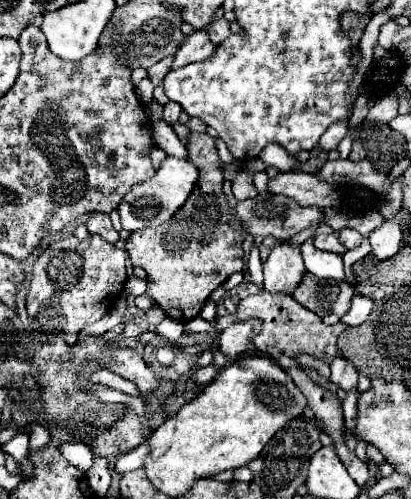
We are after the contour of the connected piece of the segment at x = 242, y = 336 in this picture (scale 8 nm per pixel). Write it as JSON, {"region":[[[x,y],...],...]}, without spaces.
{"region":[[[247,319],[247,321],[231,323],[219,337],[219,351],[223,355],[245,353],[247,345],[253,341],[257,331],[261,331],[261,321],[259,319]]]}

